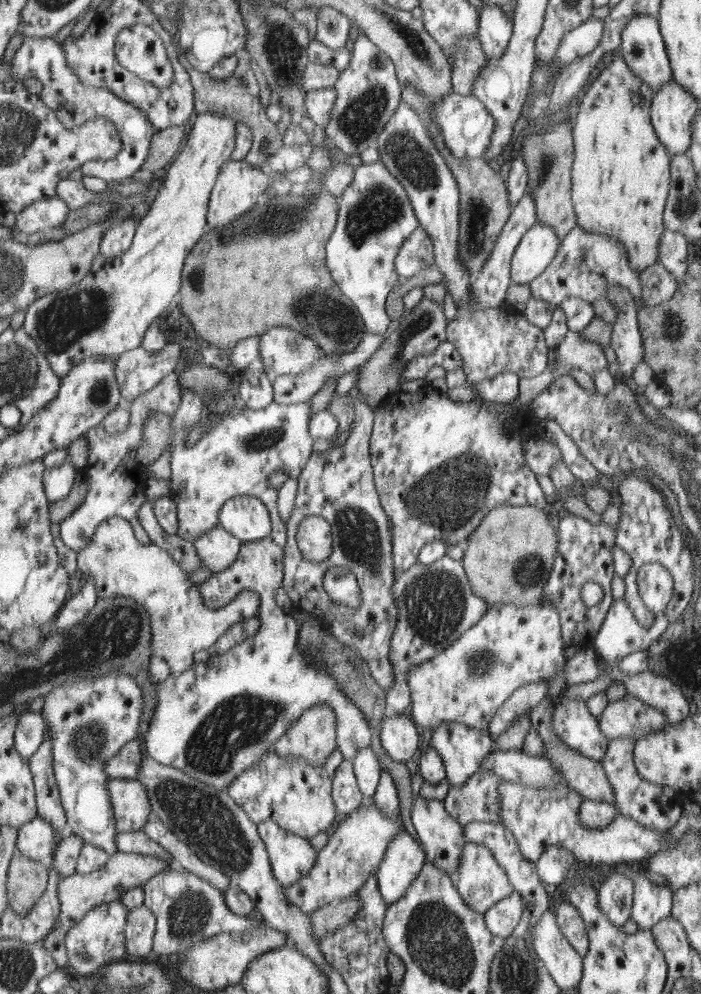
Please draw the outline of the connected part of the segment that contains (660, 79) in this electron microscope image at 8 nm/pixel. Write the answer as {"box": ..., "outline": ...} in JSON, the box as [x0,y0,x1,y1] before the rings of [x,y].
{"box":[619,14,673,91],"outline":[[[636,14],[634,18],[630,18],[622,32],[619,54],[625,57],[630,69],[655,91],[673,79],[668,49],[665,46],[664,37],[661,35],[657,17]]]}

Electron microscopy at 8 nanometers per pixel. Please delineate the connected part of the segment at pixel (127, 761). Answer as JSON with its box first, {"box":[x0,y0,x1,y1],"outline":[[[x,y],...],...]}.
{"box":[105,737,145,779],"outline":[[[139,737],[132,740],[128,745],[121,749],[121,752],[108,760],[105,772],[111,778],[137,779],[142,761],[145,755],[143,740]]]}

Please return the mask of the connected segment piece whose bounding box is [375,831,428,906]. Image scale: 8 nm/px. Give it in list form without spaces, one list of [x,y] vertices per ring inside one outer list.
[[[398,832],[375,874],[382,898],[388,906],[402,899],[427,861],[421,845],[406,832]]]

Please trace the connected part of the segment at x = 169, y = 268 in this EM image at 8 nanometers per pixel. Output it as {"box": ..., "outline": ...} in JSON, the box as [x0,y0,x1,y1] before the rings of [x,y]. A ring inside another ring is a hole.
{"box":[23,113,237,380],"outline":[[[203,113],[196,117],[190,129],[189,139],[181,154],[170,164],[162,189],[150,209],[137,224],[136,235],[129,251],[113,258],[99,255],[93,261],[88,275],[77,286],[42,296],[26,310],[23,328],[37,342],[43,356],[49,361],[51,370],[62,380],[86,359],[102,356],[116,362],[126,351],[141,346],[145,332],[181,291],[181,272],[185,260],[200,243],[208,230],[209,200],[213,187],[220,178],[221,168],[228,163],[237,142],[237,121],[214,113]]]}

